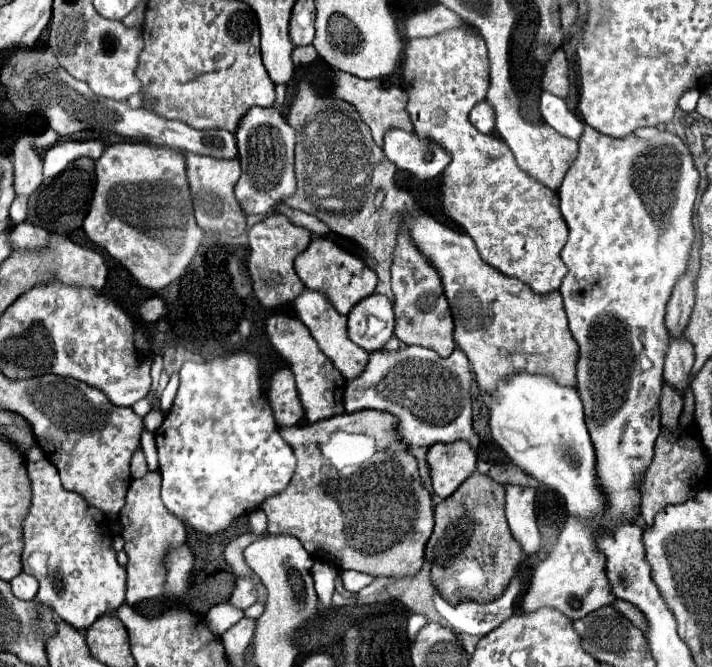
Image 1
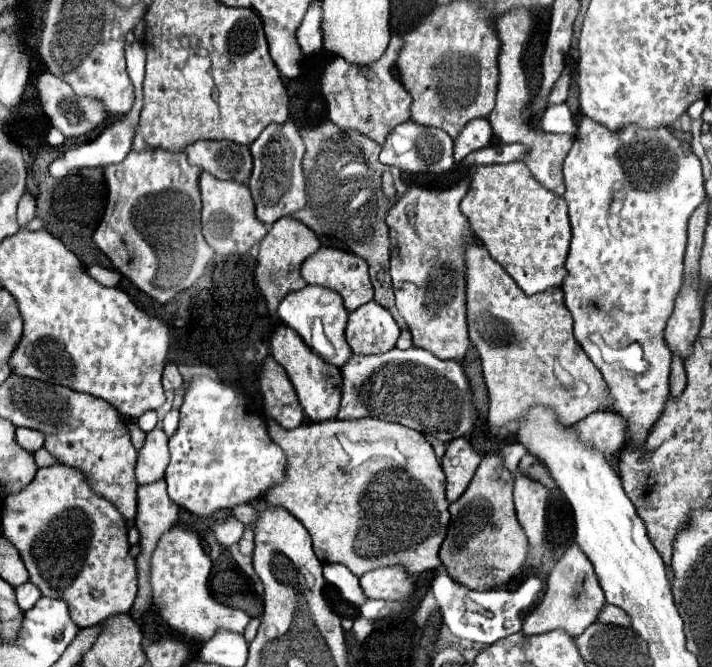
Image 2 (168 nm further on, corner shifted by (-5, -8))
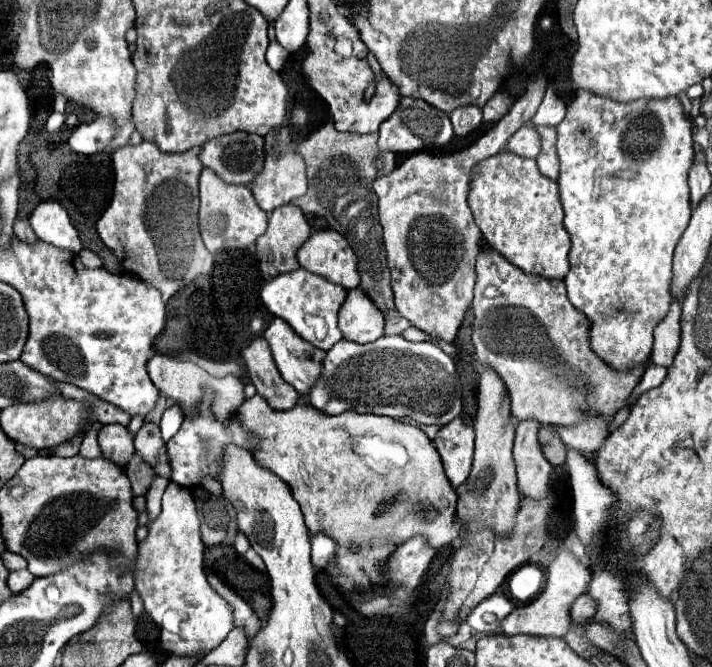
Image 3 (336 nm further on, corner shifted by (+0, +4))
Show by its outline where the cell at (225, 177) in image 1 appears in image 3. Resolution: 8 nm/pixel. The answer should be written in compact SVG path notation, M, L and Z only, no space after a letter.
M205 168L199 180L201 208L199 208L199 230L209 252L229 248L249 248L267 230L267 212L259 208L253 192L247 186L225 184L213 170Z

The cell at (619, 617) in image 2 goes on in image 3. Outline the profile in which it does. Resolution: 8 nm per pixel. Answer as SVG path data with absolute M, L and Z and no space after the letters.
M581 594L569 608L569 616L573 624L585 624L593 614L595 614L595 602L589 594Z

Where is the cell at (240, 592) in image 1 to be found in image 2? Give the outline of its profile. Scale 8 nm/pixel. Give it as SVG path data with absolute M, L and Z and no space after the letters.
M182 526L172 528L166 532L154 554L152 554L152 568L150 568L150 584L152 584L152 604L156 612L162 616L166 624L182 634L186 640L200 640L206 642L218 628L226 628L232 632L244 632L250 616L244 610L228 608L218 604L206 588L206 576L210 576L212 562L202 550L198 536Z

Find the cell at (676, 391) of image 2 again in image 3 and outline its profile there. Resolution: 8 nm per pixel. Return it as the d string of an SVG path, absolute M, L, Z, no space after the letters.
M673 300L669 306L669 312L665 314L663 320L659 320L653 336L653 352L651 352L651 362L669 368L673 364L673 356L677 354L679 342L681 342L681 328L679 328L679 318L681 318L681 302Z

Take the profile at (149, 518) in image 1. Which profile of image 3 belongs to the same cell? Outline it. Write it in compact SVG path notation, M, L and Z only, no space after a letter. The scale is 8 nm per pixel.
M157 476L157 478L153 480L153 484L151 484L149 492L145 494L145 498L147 498L147 512L149 512L149 520L155 520L155 518L159 516L159 512L161 512L161 496L163 496L163 492L165 492L167 484L169 484L169 480L165 480L165 478Z

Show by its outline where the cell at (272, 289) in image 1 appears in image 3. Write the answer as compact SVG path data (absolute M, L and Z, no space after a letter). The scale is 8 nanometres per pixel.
M287 204L287 206L279 206L277 210L273 210L269 214L269 226L267 232L263 236L259 236L257 240L257 258L259 258L259 268L265 280L283 274L283 272L293 272L299 268L297 262L297 250L301 248L301 244L309 238L311 228L301 212L299 206Z

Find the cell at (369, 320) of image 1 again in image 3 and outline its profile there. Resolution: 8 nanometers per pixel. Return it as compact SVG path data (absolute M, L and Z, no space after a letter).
M353 288L347 294L345 304L341 306L339 328L345 340L367 344L375 342L383 334L385 320L377 306L359 288Z

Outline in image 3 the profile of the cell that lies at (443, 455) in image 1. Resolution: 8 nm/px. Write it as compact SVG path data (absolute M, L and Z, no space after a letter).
M455 418L437 432L435 448L443 460L449 482L455 488L461 486L471 472L473 440L475 440L473 428L467 426L461 418Z

